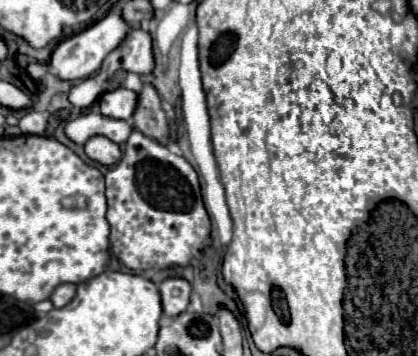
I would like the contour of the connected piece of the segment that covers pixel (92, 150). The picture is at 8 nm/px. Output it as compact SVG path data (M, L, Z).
M103 135L91 137L91 139L85 143L85 153L87 153L93 161L97 161L97 163L101 163L101 165L107 165L107 167L115 165L115 163L121 159L121 149L119 149L119 145L113 143L111 139L103 137Z

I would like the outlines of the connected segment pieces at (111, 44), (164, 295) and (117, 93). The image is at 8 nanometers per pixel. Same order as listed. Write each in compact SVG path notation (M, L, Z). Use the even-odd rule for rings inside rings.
M111 11L109 15L105 15L105 17L103 17L101 21L97 21L95 25L87 27L85 31L69 37L69 39L65 39L65 41L61 41L61 43L57 45L57 49L53 51L53 55L51 55L49 69L57 71L57 75L59 75L61 79L69 79L69 81L73 81L73 79L87 79L87 77L91 77L91 75L101 67L103 59L105 59L113 49L119 47L119 43L127 37L129 31L131 31L131 27L129 27L129 23L121 17L121 11Z
M169 277L159 285L159 295L161 295L161 305L163 305L163 315L177 317L189 305L191 285L185 279Z
M123 87L107 91L99 99L99 107L103 115L109 115L113 119L129 119L137 107L137 93Z

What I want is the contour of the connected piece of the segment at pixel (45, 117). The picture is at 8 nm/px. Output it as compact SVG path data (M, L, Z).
M29 112L19 120L18 126L24 134L43 135L50 117L49 113L40 115Z

